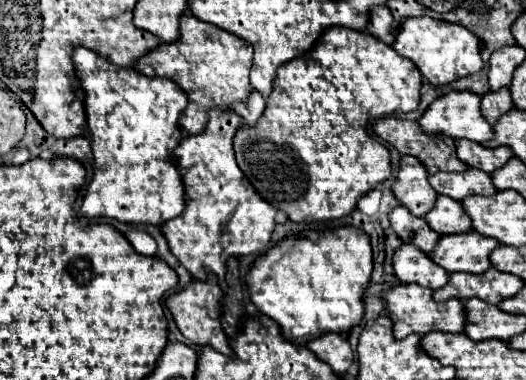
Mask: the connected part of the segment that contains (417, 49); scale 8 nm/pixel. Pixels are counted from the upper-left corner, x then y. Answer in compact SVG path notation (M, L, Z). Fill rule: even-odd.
M429 16L403 20L401 30L395 36L393 48L399 56L409 58L433 86L451 84L457 78L471 76L483 68L483 60L479 54L479 40L475 38L475 34L471 34L467 28L459 24L435 20Z

